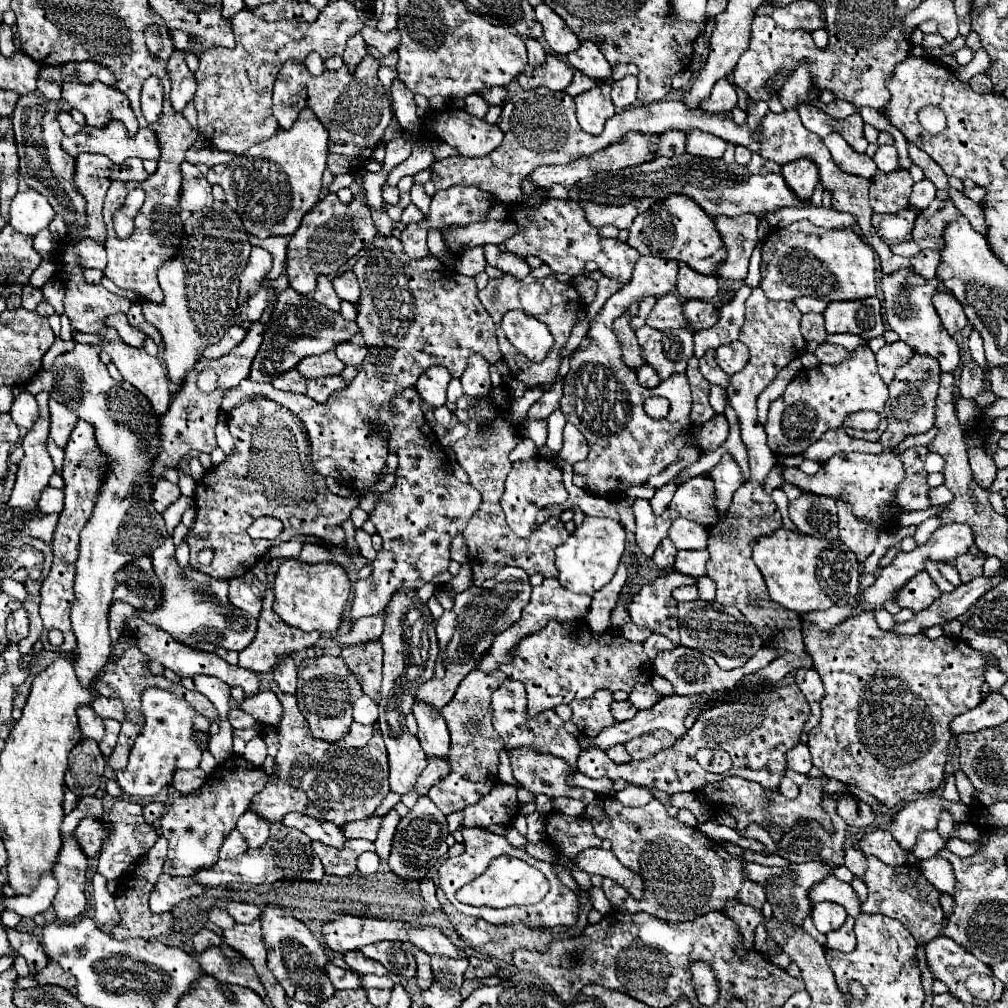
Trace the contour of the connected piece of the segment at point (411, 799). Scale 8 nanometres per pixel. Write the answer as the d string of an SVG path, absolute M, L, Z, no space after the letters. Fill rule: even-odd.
M430 756L430 758L428 758L428 766L426 766L424 772L420 774L414 790L406 792L406 794L402 796L402 802L404 802L408 808L412 808L412 806L418 802L420 796L426 796L428 790L430 790L434 784L438 784L442 778L446 778L448 774L450 774L450 762L448 762L446 758L434 758L434 756Z

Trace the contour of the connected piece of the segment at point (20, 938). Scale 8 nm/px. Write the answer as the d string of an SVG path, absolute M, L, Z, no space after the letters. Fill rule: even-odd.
M6 930L6 932L8 932L10 944L26 958L32 974L40 972L48 964L48 960L44 960L44 950L42 950L36 936L30 936L30 934L24 934L24 932L18 932L18 930Z

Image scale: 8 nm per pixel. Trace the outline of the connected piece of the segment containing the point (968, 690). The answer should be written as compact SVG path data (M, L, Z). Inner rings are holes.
M872 612L848 618L830 634L810 624L804 626L802 632L806 650L826 688L826 696L822 698L822 720L808 734L812 764L828 778L836 778L846 786L856 784L870 792L886 808L908 802L912 794L936 790L944 780L948 742L952 740L948 724L980 704L980 686L984 682L984 664L988 658L958 638L940 636L930 640L924 634L896 638L896 634L876 626Z

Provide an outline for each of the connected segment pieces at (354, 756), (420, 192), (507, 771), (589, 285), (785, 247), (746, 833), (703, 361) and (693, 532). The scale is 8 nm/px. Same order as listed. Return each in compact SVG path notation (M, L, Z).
M270 680L270 690L278 696L284 710L280 722L276 724L280 738L276 772L280 778L278 784L270 780L262 792L252 798L250 808L268 822L282 822L288 812L310 814L314 818L330 820L336 826L344 826L346 822L370 816L388 794L388 756L378 723L374 724L373 737L364 748L342 750L336 744L312 738L308 722L298 710L294 694L282 692L274 680Z
M414 184L412 190L412 204L416 204L424 214L428 214L428 206L430 206L430 196L424 192L424 186L422 184Z
M502 749L499 752L499 765L498 765L498 779L504 783L512 784L517 788L520 788L520 784L516 782L515 778L512 775L511 764L509 760L509 755L505 754L507 751Z
M576 276L572 280L572 284L578 290L584 304L590 304L594 300L594 296L596 296L596 280L592 280L590 276Z
M810 220L794 222L786 228L772 228L762 246L766 276L760 282L766 298L794 300L796 296L834 300L862 300L876 296L874 250L852 230L822 230Z
M758 824L749 825L744 831L737 831L738 835L745 838L755 839L763 843L771 854L776 854L777 844L773 842L769 833Z
M708 348L706 350L706 354L704 354L704 358L700 358L700 372L702 372L702 376L710 382L710 384L718 384L718 386L726 386L728 384L728 380L730 380L730 376L716 364L716 350L714 348Z
M678 518L672 522L668 538L674 542L678 550L700 550L706 548L708 530L688 518Z

